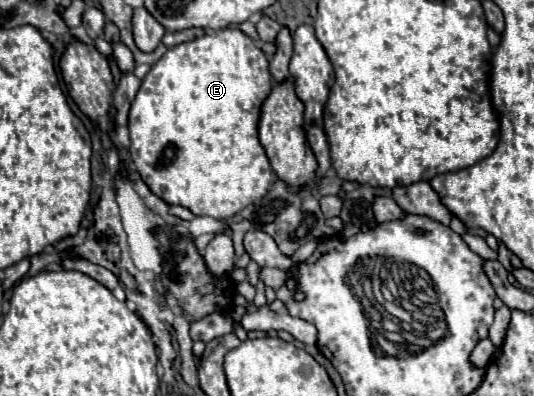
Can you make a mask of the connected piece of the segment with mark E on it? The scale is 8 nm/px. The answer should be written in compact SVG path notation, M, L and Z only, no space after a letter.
M224 28L170 48L142 80L128 114L130 158L140 178L164 202L216 220L232 218L260 200L274 178L268 156L258 140L260 106L270 88L268 58L238 28Z

